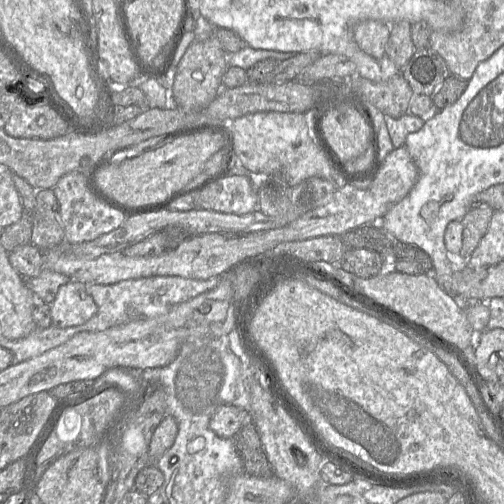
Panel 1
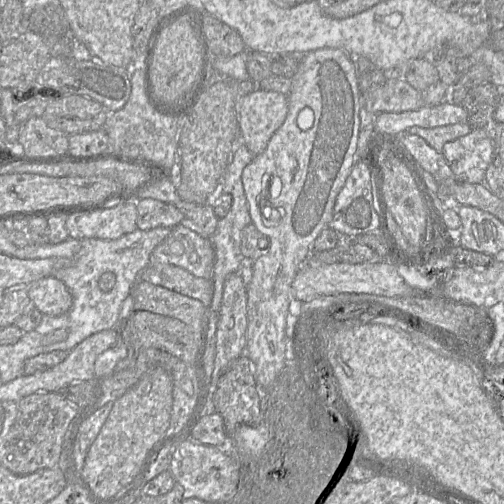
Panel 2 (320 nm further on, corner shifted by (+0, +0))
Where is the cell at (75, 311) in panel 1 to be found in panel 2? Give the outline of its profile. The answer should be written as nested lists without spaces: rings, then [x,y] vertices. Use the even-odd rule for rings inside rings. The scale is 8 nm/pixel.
[[[45,277],[31,283],[28,294],[32,304],[43,315],[59,316],[72,306],[72,296],[66,285],[55,277]]]

